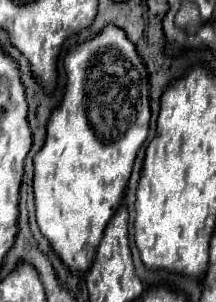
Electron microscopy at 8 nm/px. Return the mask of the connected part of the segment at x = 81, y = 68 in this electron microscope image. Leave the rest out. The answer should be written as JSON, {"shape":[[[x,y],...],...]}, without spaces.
{"shape":[[[106,26],[102,30],[102,34],[98,34],[96,38],[78,44],[76,48],[72,48],[64,60],[64,68],[68,74],[68,84],[66,84],[66,94],[62,104],[52,112],[50,120],[48,120],[48,134],[46,134],[46,142],[42,146],[42,150],[36,154],[34,158],[34,200],[36,200],[36,218],[38,218],[38,226],[42,236],[52,244],[54,252],[60,256],[60,260],[64,262],[64,266],[72,272],[88,272],[94,258],[96,258],[96,246],[100,244],[100,238],[104,234],[104,226],[110,222],[112,214],[116,214],[120,200],[124,198],[126,186],[128,186],[128,178],[136,160],[136,154],[140,150],[140,146],[144,144],[144,140],[148,138],[148,124],[150,124],[150,100],[148,100],[148,72],[144,62],[140,60],[140,56],[136,54],[136,48],[132,46],[132,42],[128,42],[124,30],[116,30],[116,26]]]}

